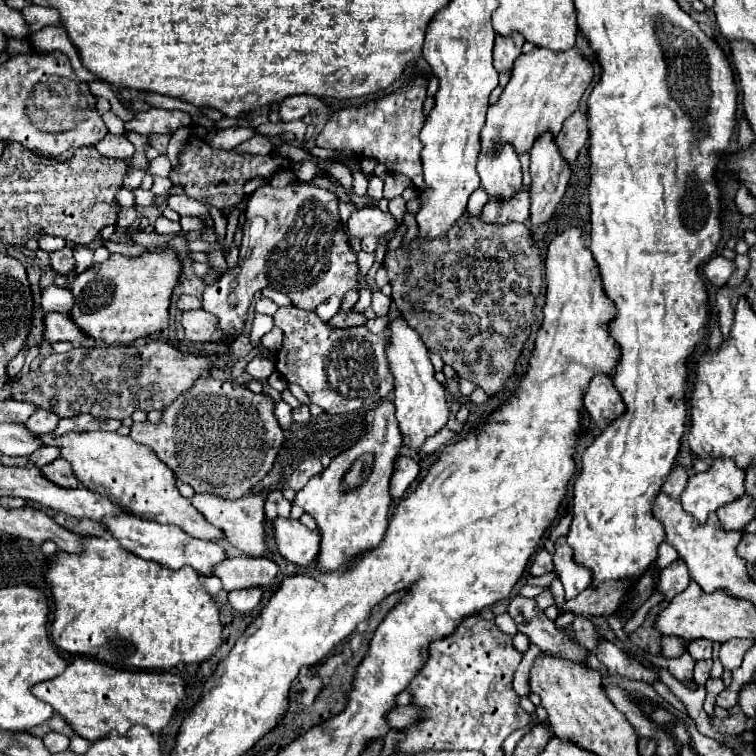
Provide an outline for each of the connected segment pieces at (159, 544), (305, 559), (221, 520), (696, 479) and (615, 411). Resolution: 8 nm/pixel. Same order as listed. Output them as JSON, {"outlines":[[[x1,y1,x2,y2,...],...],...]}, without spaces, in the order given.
{"outlines":[[[122,513,118,517,106,517,106,519,102,519,102,523,120,541,122,547,136,553,142,559,156,561,156,563,160,563,160,565,164,565,168,569,180,569,184,565,190,565,198,575,212,577,214,567,226,559,226,551,224,551,222,545,218,545,214,541,194,539,176,525,160,525,156,521,140,519,140,517,132,515,132,513]],[[276,519,274,537,278,541,278,551,284,559,306,569,314,565,320,551,318,531,310,531,308,527,294,519]],[[268,491,260,493,260,495,240,497,240,499,228,501,228,499,220,499,218,495,196,493,190,501,206,517,206,521,216,525,224,533,224,537,230,545,234,545,236,549,240,549,248,557,260,557,266,551,266,533,264,533,264,501,266,501,266,495,268,495]],[[728,459,714,461,708,471,696,473,688,479,680,499,684,511,704,523,708,513,714,513,722,505,744,495,744,475,746,473]],[[596,375,590,381,590,387,584,395,584,407,600,429,606,429,612,419,618,419,626,411,626,405,610,375]]]}

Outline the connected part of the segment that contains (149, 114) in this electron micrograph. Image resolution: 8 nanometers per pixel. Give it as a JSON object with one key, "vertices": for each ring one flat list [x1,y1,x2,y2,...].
{"vertices":[[148,109,138,113,132,121,126,123,126,131,136,131,142,135,154,133,174,133,180,127,190,127,192,117,184,111,166,111,166,109]]}

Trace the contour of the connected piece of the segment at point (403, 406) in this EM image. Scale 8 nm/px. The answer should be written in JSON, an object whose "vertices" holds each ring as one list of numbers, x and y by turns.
{"vertices":[[402,315,392,319,386,325,388,331,388,345,386,357,390,371,394,375,394,407,396,419,400,423,400,431,410,437,412,447,418,449,426,437,440,431,448,421,448,405,444,387,434,379,434,367,428,357,428,349,424,347,418,331,414,331]]}

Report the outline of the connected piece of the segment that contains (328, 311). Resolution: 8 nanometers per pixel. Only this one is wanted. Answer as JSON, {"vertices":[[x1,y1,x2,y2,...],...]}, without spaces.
{"vertices":[[328,299,316,307,316,313,322,321,329,321,338,313,338,309,340,309,340,299]]}

